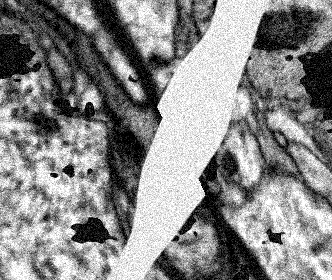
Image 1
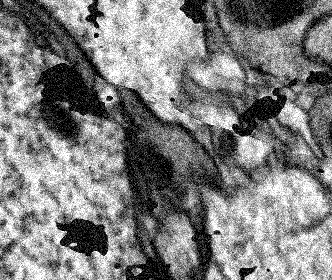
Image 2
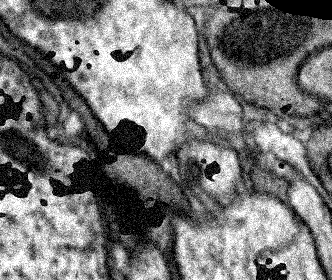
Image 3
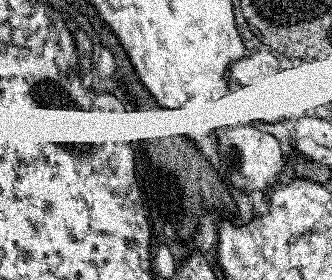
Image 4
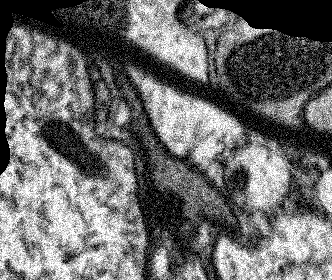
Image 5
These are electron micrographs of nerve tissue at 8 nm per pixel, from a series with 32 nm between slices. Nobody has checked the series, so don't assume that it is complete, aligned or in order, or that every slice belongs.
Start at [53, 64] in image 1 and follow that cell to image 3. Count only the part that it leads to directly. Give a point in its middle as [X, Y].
[51, 108]

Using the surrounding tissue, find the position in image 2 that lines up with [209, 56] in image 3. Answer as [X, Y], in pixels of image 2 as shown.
[215, 21]

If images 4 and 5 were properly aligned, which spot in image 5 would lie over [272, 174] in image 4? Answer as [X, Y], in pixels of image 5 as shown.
[275, 194]

